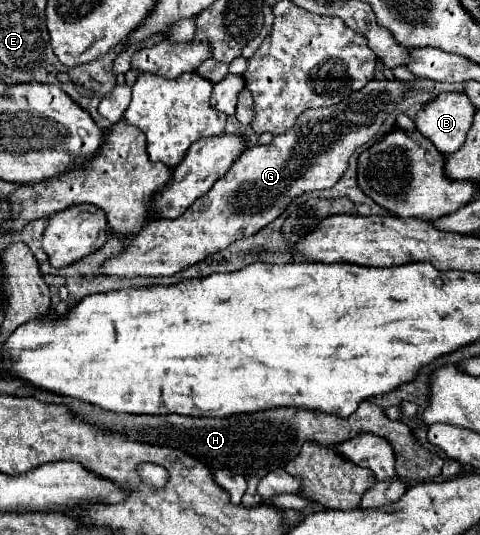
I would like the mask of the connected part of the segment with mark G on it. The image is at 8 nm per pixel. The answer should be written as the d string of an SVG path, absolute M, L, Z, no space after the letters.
M373 79L361 91L355 91L349 99L343 99L333 107L305 111L297 119L297 125L291 131L277 135L271 145L255 145L247 149L229 173L181 217L161 217L147 223L125 251L105 261L103 273L117 277L169 277L229 247L233 241L261 231L283 213L293 197L333 187L345 173L349 157L361 145L371 141L387 115L413 93L417 91L411 89L407 81Z

